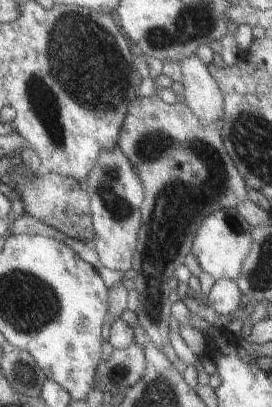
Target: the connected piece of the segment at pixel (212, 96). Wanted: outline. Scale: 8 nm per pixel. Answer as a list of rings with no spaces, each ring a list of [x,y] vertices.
[[[196,54],[181,59],[179,66],[184,87],[181,100],[202,123],[221,122],[224,117],[224,97],[208,67]]]

